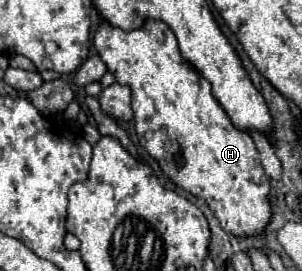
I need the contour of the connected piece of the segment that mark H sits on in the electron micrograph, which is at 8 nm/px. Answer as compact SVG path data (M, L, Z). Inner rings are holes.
M102 19L94 33L94 47L100 59L106 63L108 71L116 77L116 81L120 85L130 87L134 127L140 145L160 163L160 169L184 191L206 199L208 207L214 211L226 233L232 235L262 233L266 223L270 221L270 205L268 205L270 181L264 175L258 151L250 135L238 129L230 121L224 107L214 99L210 83L200 83L200 75L196 73L196 69L182 59L176 37L170 31L170 27L164 21L146 19L140 29L122 31Z

